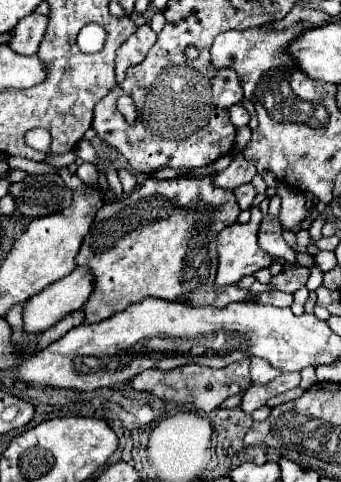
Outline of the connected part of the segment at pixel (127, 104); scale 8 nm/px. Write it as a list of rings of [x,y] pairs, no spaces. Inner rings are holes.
[[[124,95],[117,100],[117,108],[126,117],[128,123],[133,123],[137,119],[137,111],[135,111],[135,103],[131,96]]]

